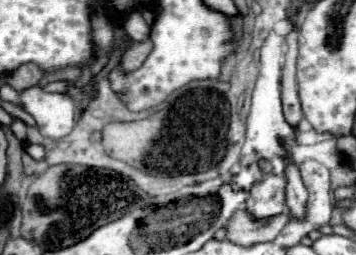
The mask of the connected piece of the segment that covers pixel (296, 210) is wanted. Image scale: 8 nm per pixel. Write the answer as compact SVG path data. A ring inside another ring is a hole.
M283 158L285 162L285 178L287 178L287 188L285 188L285 196L287 196L287 208L291 216L303 216L305 214L305 200L307 200L307 192L305 186L301 182L299 176L299 168L291 158Z

